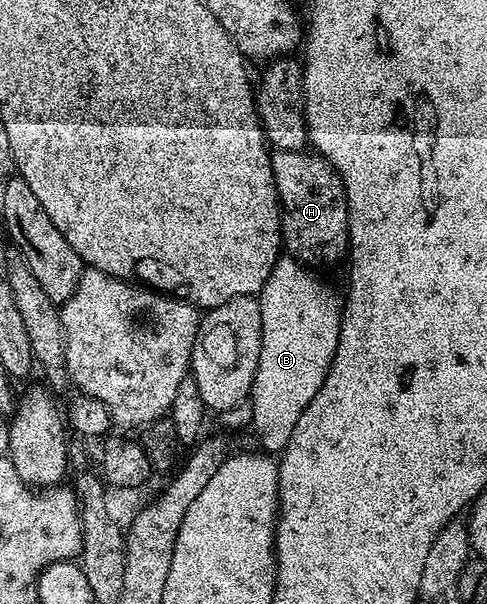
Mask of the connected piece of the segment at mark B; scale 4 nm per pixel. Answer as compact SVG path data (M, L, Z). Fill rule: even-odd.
M287 254L281 255L274 270L270 272L270 278L266 280L266 286L258 294L262 322L261 354L250 395L253 410L251 427L256 428L260 435L259 447L268 454L283 452L290 442L294 426L298 426L298 418L302 418L302 410L310 406L314 394L318 394L338 346L342 319L341 301L336 301L335 294L312 272L315 271L309 270L299 260L294 260Z

